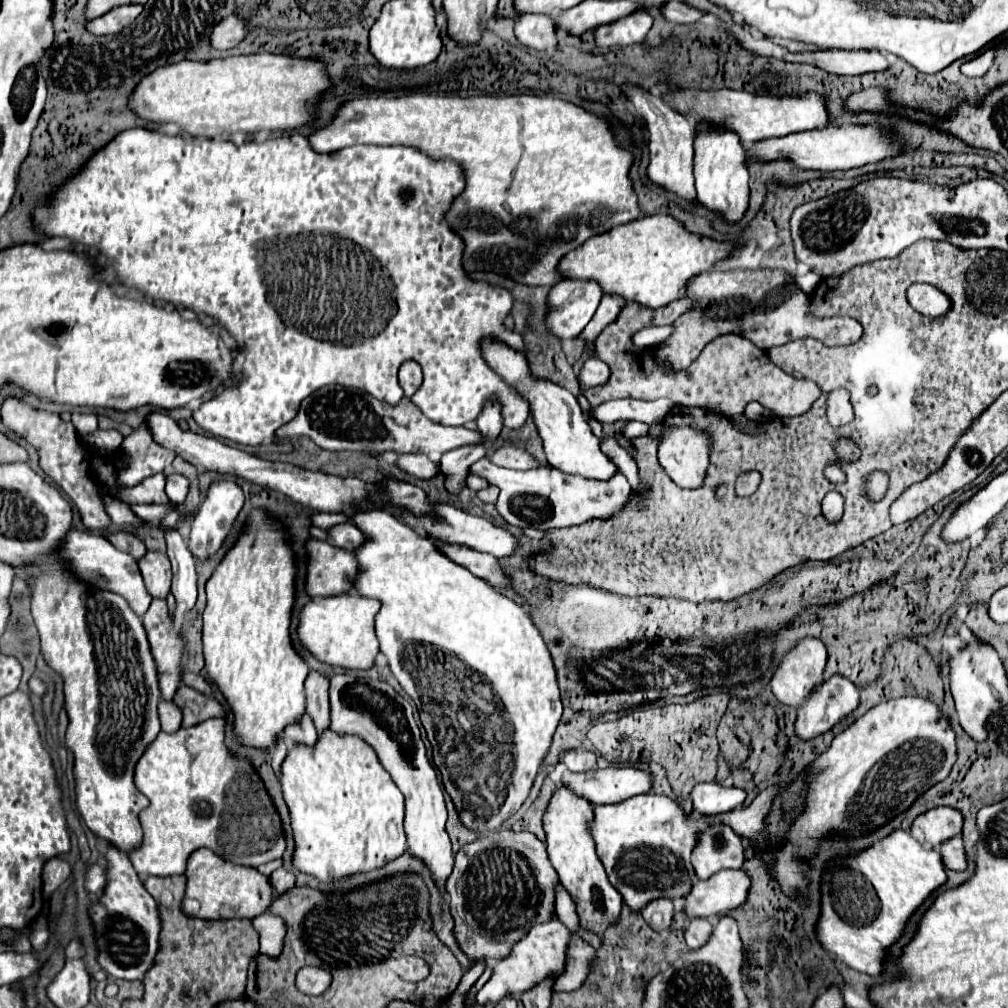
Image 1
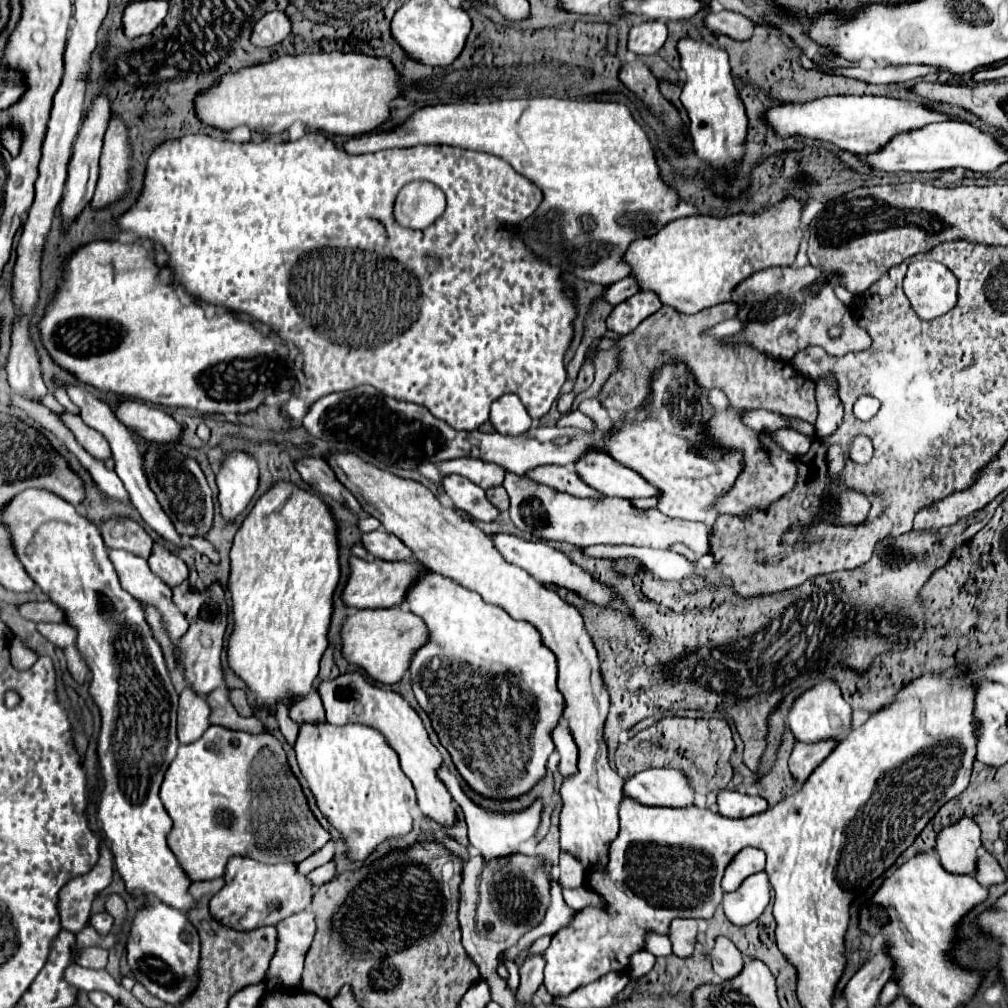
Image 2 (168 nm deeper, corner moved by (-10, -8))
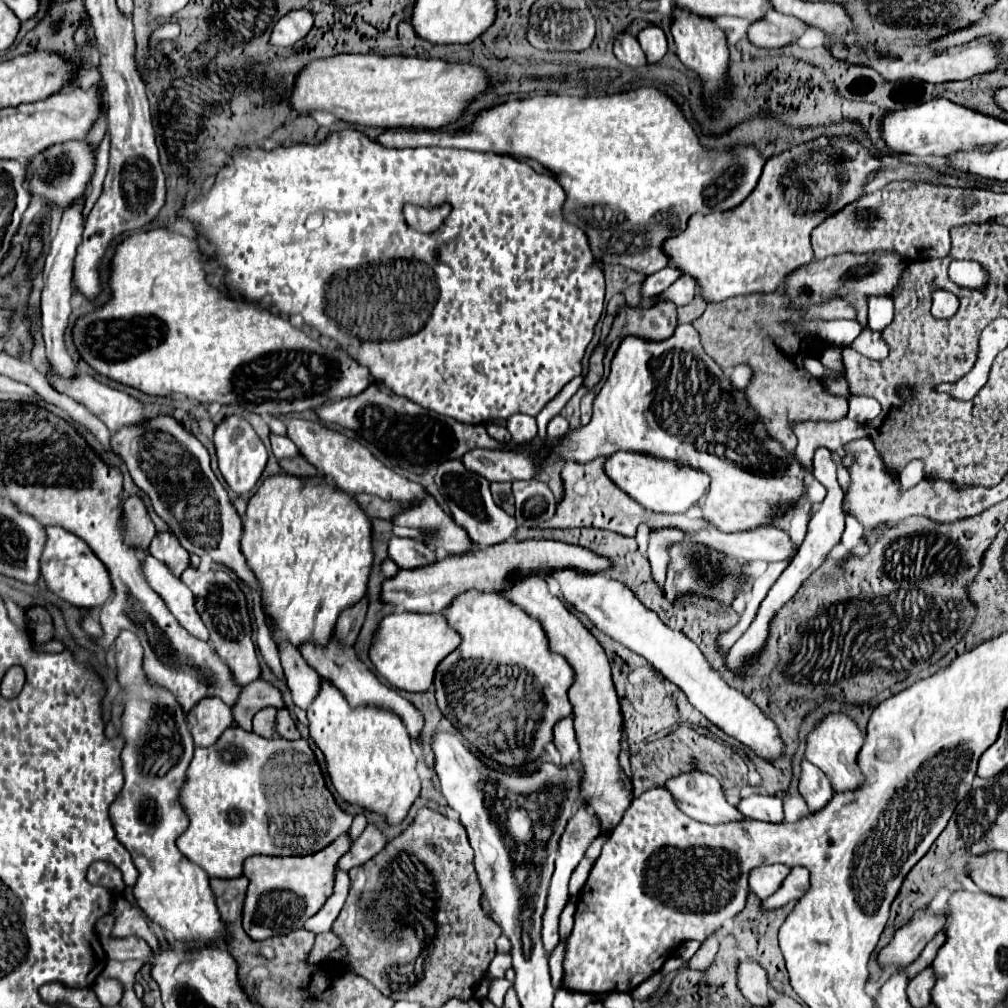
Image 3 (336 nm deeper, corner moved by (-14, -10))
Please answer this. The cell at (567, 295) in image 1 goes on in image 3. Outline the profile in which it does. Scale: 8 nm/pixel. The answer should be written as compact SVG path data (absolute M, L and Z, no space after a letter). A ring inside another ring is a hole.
M665 267L653 275L649 275L641 287L641 293L645 297L651 297L651 295L659 295L663 293L671 283L675 283L683 273L677 269L677 267Z

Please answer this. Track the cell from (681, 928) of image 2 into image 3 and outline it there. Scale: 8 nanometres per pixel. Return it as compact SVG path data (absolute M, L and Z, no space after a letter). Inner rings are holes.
M715 937L705 939L705 941L701 943L699 951L691 957L689 967L691 967L691 969L695 969L695 971L705 971L707 967L711 967L711 963L713 963L713 959L715 959L717 951L719 951L719 941L717 941Z

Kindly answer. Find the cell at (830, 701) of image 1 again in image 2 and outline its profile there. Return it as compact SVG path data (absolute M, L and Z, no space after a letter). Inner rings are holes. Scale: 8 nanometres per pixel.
M797 741L789 758L789 770L797 783L803 783L813 769L839 745L839 741L817 741L815 745L807 745Z

